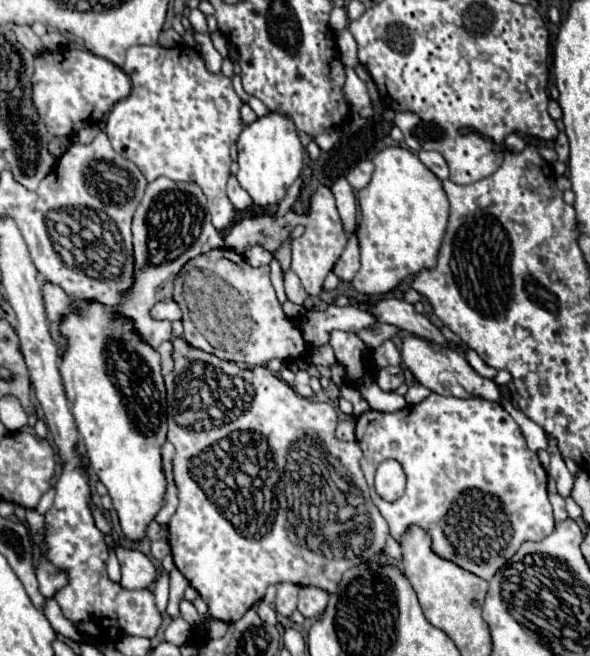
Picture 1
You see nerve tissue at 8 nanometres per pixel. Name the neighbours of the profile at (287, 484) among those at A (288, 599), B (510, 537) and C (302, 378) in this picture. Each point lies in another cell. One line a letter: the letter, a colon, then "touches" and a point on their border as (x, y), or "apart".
A: touches (288, 582)
B: touches (368, 489)
C: touches (299, 394)

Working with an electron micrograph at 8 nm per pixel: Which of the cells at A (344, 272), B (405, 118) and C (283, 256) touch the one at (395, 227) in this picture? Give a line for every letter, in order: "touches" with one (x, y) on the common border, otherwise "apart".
A: touches (359, 255)
B: touches (409, 149)
C: apart

